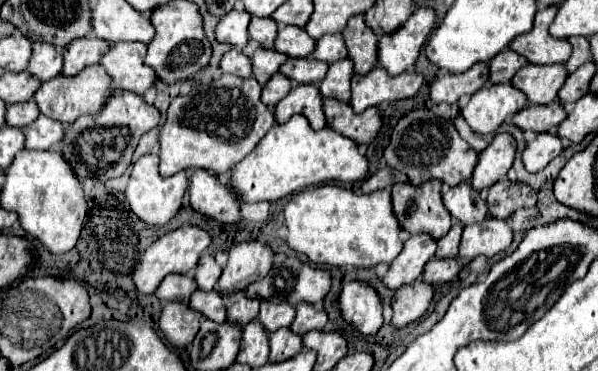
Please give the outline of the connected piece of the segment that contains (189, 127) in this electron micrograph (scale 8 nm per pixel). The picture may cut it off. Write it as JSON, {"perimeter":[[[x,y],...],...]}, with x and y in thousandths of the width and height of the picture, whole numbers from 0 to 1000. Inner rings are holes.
{"perimeter":[[[373,202],[366,218],[353,224],[349,240],[329,229],[313,256],[293,261],[279,294],[279,326],[266,353],[269,472],[286,477],[299,461],[316,456],[343,456],[360,472],[370,472],[380,466],[386,450],[393,450],[403,429],[410,429],[410,418],[416,418],[426,402],[426,391],[443,369],[443,358],[460,337],[457,288],[440,283],[433,256],[436,229],[423,208],[403,213],[393,202]],[[360,288],[380,288],[370,294],[363,348],[360,348]],[[333,315],[339,342],[346,337],[356,342],[356,358],[346,358],[346,348],[333,348]],[[390,332],[393,342],[406,348],[400,364],[390,364]]]}

